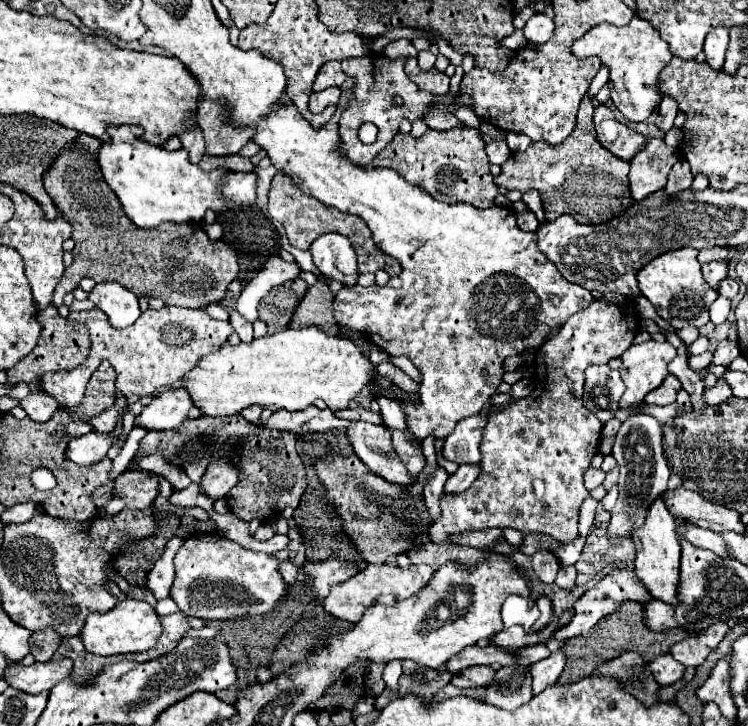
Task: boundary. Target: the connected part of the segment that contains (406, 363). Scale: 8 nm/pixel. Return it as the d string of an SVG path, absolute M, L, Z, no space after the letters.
M405 356L390 357L389 363L402 369L407 375L409 375L414 381L419 383L421 376L419 370L415 368L414 364Z

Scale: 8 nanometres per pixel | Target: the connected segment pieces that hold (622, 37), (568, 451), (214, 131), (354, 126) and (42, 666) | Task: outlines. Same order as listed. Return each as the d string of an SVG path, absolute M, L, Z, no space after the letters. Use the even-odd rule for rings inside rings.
M638 16L630 20L628 26L614 26L614 24L598 24L592 30L588 30L580 40L574 42L572 52L578 58L586 56L598 56L602 64L610 68L610 80L614 84L612 90L612 102L622 112L624 118L634 122L644 122L662 96L658 94L658 78L662 68L670 62L672 54L666 42L660 38L658 30L654 26Z
M610 292L600 300L594 300L586 310L572 314L562 326L560 334L536 350L534 374L538 378L534 378L534 390L526 398L510 398L504 410L494 410L490 414L480 442L480 474L460 496L442 496L442 518L430 526L430 538L434 544L450 544L448 536L454 532L482 530L492 526L510 526L524 534L544 532L560 542L572 542L578 538L578 514L584 498L588 496L588 490L582 482L582 472L590 466L590 460L598 452L602 438L602 424L582 404L584 370L592 364L608 364L612 358L620 358L640 332L638 320L640 316L636 312L636 302L624 294Z
M200 100L198 104L198 126L204 132L206 140L206 154L210 156L228 156L238 154L240 148L252 138L252 128L234 128L222 122L222 106L218 102Z
M368 54L364 58L352 58L352 60L342 60L342 68L346 70L346 74L350 78L354 78L354 98L348 106L348 110L344 112L342 116L342 122L340 122L340 136L342 136L342 144L344 144L344 150L348 152L348 158L360 166L366 166L368 162L374 160L374 156L384 150L394 134L398 134L398 126L400 126L400 120L402 116L408 118L408 120L418 120L422 118L422 114L428 110L430 102L432 102L432 94L426 94L422 92L404 72L404 60L396 60L396 62L390 62L388 58L384 58L382 54ZM394 96L400 96L404 98L404 106L398 106L394 102ZM364 122L372 122L378 126L378 140L374 144L362 144L360 138L358 138L358 128L364 124Z
M62 658L58 662L34 662L32 666L20 666L12 664L6 668L4 678L10 686L28 692L28 694L40 694L42 690L50 690L58 682L62 682L72 672L72 660Z

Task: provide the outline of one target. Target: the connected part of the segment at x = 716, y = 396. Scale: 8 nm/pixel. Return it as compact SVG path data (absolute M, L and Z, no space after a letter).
M718 378L716 390L706 390L704 396L706 396L708 406L720 406L720 404L724 404L726 400L732 398L732 390L730 390L730 386L728 386L722 378Z

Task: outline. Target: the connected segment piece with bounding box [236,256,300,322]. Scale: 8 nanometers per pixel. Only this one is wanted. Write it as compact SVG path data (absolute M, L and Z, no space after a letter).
M274 256L266 262L266 268L262 272L256 274L256 278L246 284L246 288L242 290L238 302L236 302L236 310L248 320L248 322L256 322L258 320L258 302L276 286L276 284L284 284L288 280L298 278L300 274L300 266L298 264L288 264L286 260L282 260L280 256Z

